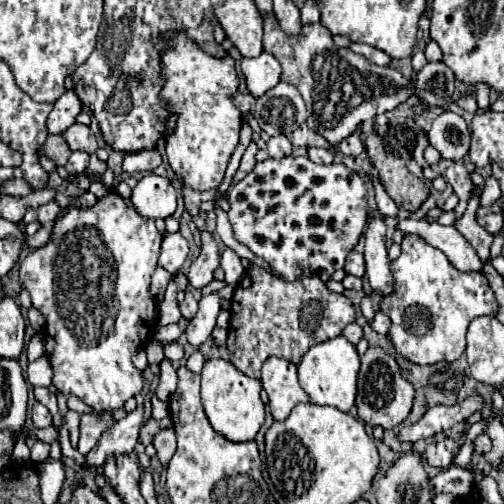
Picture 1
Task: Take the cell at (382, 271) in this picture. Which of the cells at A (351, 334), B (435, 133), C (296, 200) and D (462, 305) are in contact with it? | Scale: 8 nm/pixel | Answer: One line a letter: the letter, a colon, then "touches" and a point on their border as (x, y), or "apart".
A: apart
B: apart
C: touches (366, 222)
D: touches (392, 280)

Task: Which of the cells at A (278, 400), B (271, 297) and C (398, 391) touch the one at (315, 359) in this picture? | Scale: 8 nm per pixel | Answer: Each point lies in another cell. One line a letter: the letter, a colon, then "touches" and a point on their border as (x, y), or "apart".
A: touches (300, 385)
B: touches (317, 343)
C: touches (356, 381)

